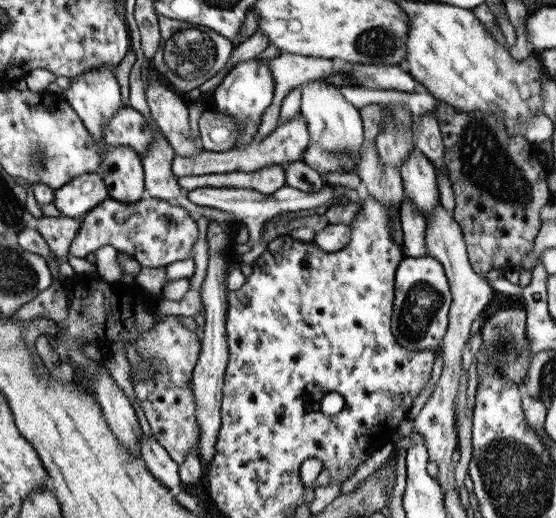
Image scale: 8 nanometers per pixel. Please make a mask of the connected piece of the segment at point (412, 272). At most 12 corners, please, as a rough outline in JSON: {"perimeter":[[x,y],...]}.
{"perimeter":[[405,257],[391,329],[410,351],[440,351],[452,293],[442,263]]}

